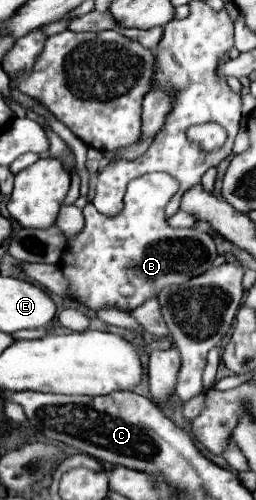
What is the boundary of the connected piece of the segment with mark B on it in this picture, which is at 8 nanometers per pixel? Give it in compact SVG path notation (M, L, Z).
M152 172L142 178L136 178L128 184L124 196L124 208L116 216L100 214L90 202L84 208L84 230L74 238L68 238L66 248L60 256L60 270L66 278L66 298L78 302L80 306L100 312L104 308L118 308L124 312L132 312L142 306L148 298L156 298L166 286L188 282L190 278L204 274L212 268L212 260L218 256L214 240L210 234L196 228L172 228L166 220L164 208L170 198L178 192L178 180L170 178L170 174Z

